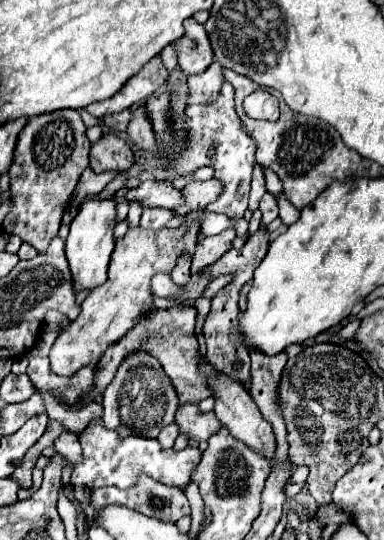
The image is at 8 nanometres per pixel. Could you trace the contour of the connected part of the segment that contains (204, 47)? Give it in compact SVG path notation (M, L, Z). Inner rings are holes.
M194 18L184 20L184 36L176 40L174 48L178 54L178 66L180 70L190 76L204 72L212 62L212 48L210 40L206 38L206 30L202 24L198 24Z

